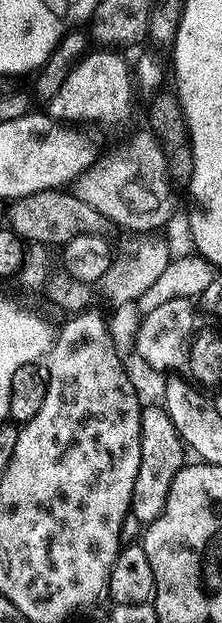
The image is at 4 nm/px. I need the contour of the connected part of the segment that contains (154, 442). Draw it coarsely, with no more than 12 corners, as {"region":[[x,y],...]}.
{"region":[[163,406],[140,412],[131,514],[166,509],[186,444]]}

